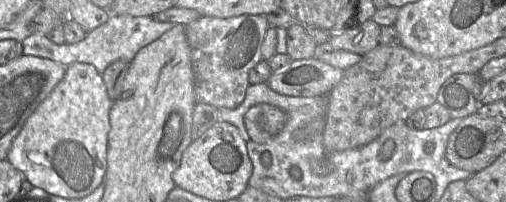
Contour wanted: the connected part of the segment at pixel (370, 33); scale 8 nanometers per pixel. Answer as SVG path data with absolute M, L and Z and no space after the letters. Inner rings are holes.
M371 19L342 33L331 33L328 41L316 46L316 54L344 50L360 56L379 45L381 27Z

